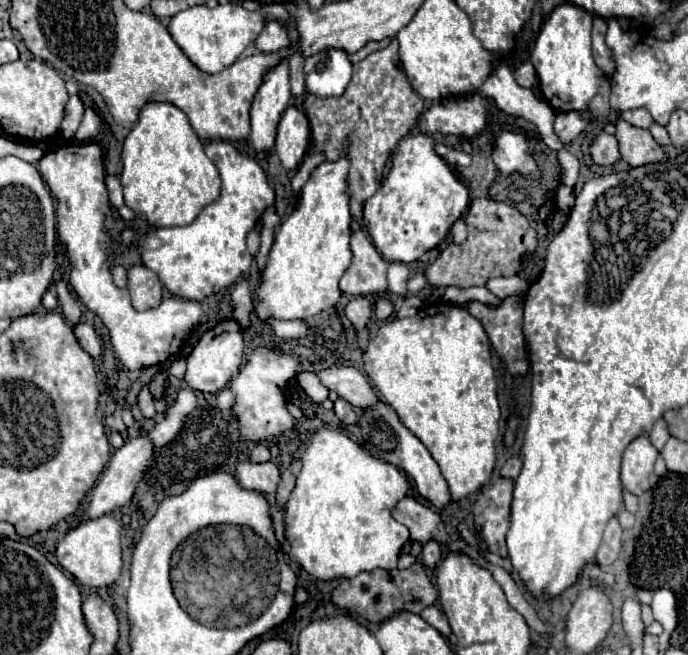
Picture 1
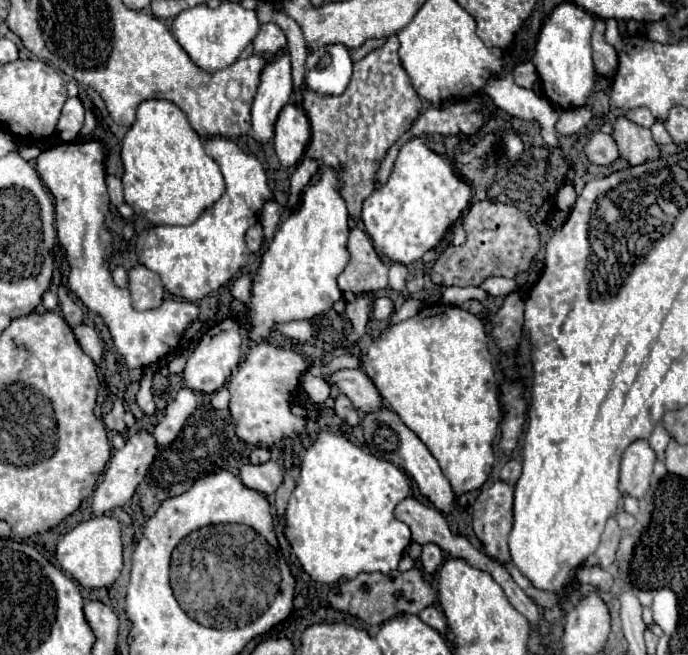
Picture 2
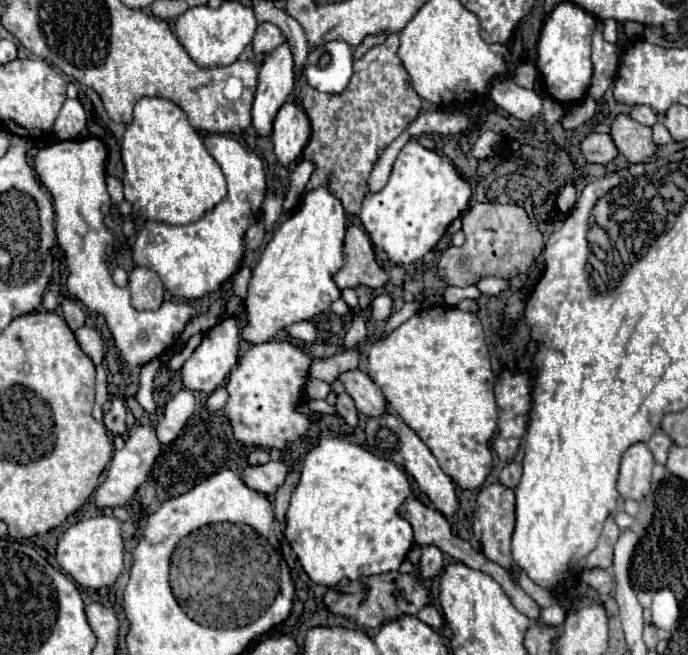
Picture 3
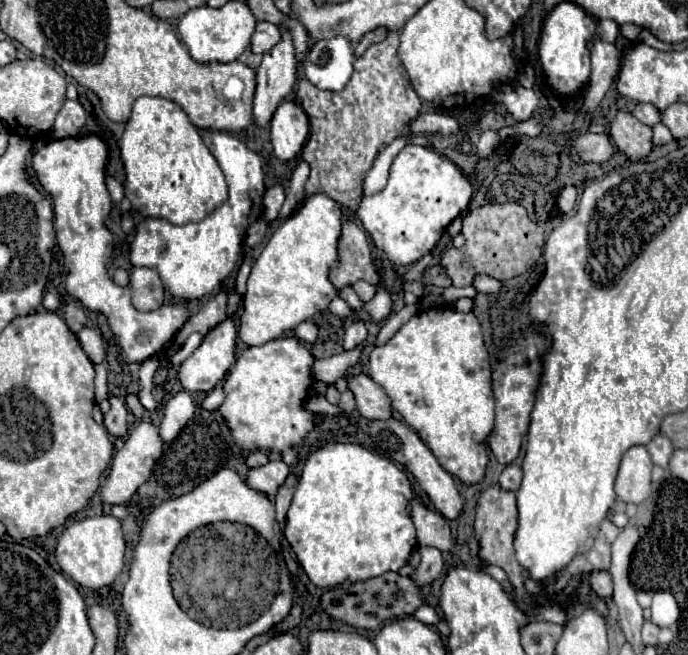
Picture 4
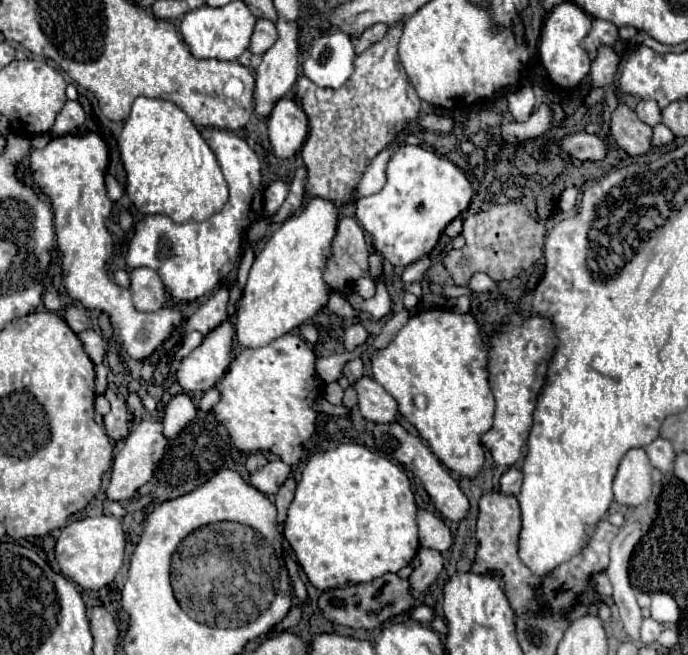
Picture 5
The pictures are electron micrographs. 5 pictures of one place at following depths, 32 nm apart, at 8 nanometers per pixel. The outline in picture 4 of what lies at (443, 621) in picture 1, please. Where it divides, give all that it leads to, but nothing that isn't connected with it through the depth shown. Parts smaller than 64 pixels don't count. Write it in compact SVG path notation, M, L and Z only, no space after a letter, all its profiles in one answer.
M423 604L419 607L414 613L414 617L425 624L432 626L435 626L439 621L439 616L435 609L427 604Z

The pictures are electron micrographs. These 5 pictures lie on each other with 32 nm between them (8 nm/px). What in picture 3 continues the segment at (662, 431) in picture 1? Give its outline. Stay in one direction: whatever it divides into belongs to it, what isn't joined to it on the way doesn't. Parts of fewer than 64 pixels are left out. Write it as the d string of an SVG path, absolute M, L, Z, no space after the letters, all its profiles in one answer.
M658 428L656 434L654 434L654 436L650 438L650 442L648 442L648 448L650 448L652 456L654 456L654 462L658 462L658 464L664 466L666 460L668 460L670 446L672 446L672 440Z

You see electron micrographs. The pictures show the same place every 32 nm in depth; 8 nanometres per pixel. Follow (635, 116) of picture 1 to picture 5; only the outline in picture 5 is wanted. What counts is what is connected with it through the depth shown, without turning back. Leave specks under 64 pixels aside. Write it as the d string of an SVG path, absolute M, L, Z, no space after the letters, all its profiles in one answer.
M640 100L636 106L636 114L648 126L656 126L662 122L662 110L654 100Z

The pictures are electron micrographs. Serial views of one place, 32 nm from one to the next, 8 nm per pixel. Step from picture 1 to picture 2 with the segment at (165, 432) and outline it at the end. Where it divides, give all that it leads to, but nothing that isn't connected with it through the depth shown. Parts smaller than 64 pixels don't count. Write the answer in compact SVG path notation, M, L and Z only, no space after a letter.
M182 388L176 398L166 406L164 410L164 418L154 426L152 434L158 442L158 446L166 446L170 444L178 432L184 426L184 420L190 416L190 410L186 410L186 388Z

